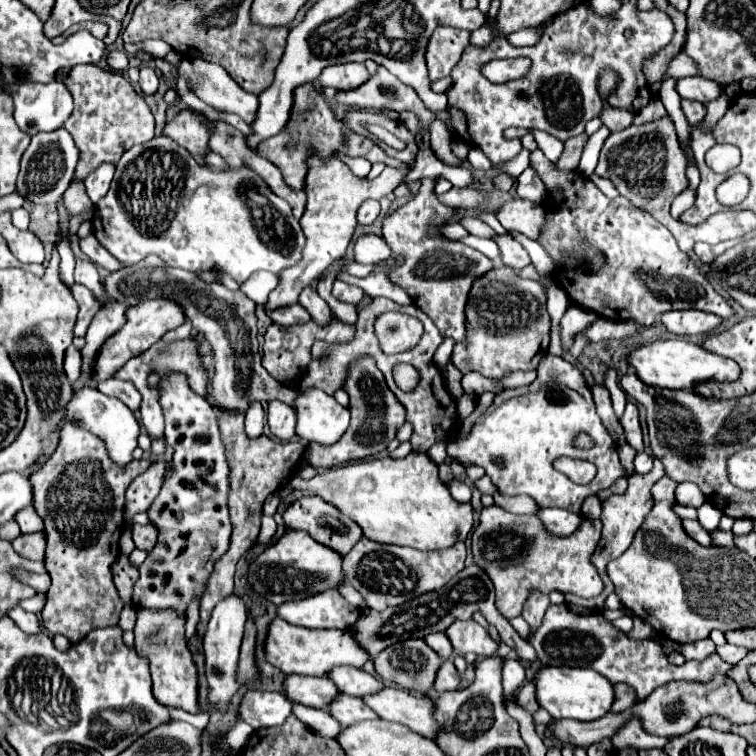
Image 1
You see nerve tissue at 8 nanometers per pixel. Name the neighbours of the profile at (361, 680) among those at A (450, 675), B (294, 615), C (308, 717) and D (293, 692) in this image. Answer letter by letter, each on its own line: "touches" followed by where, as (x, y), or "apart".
A: apart
B: apart
C: apart
D: touches (333, 683)

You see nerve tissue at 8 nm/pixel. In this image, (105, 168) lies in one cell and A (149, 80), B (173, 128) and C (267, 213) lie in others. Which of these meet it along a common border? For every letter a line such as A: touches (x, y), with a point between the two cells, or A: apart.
A: apart
B: apart
C: touches (108, 187)

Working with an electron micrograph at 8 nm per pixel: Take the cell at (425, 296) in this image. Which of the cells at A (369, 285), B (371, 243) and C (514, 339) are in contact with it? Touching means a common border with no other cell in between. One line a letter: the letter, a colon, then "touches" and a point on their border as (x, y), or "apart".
A: touches (397, 283)
B: touches (388, 246)
C: touches (465, 304)

